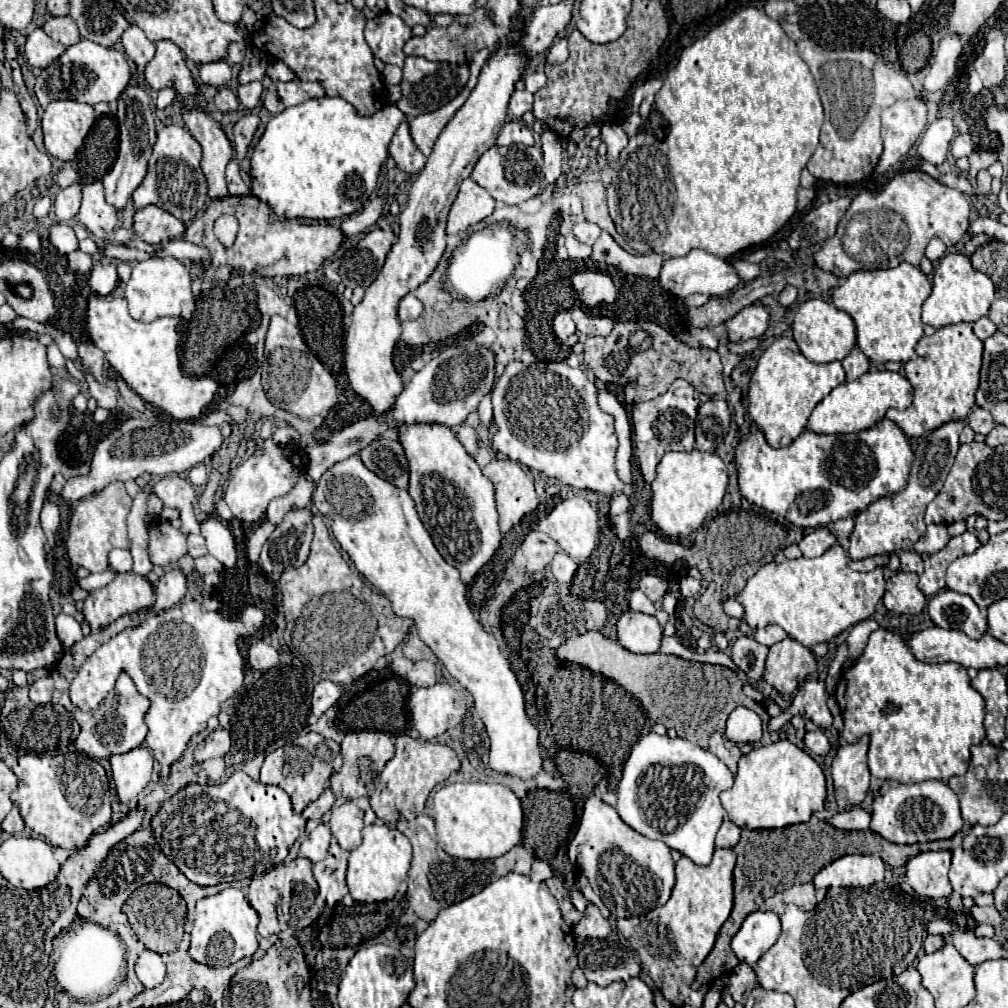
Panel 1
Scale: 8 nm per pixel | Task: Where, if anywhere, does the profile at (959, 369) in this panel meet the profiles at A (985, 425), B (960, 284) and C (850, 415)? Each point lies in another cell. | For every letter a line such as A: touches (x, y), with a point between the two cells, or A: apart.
A: touches (970, 412)
B: touches (953, 323)
C: touches (911, 400)

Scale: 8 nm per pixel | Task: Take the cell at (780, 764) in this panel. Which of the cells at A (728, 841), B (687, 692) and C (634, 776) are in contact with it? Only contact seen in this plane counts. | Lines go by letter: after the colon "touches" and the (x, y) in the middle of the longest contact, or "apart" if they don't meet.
A: touches (734, 823)
B: touches (763, 745)
C: touches (720, 799)

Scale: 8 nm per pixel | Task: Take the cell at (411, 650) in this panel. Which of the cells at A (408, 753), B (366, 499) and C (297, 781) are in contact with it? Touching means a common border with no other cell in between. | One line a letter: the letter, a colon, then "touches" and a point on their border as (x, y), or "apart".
A: apart
B: touches (425, 643)
C: apart

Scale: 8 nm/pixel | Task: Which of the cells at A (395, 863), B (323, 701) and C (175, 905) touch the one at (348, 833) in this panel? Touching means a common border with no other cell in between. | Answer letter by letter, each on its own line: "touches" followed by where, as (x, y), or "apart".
A: touches (362, 839)
B: apart
C: apart

